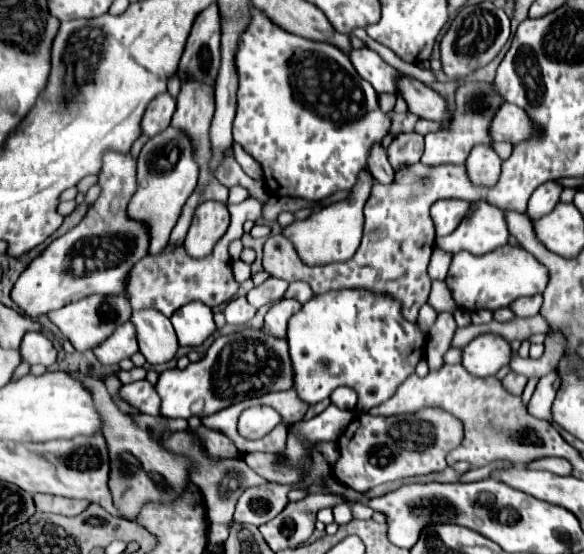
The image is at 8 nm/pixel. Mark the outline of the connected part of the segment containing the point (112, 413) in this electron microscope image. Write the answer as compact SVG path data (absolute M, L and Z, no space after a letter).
M80 373L72 375L76 375L78 379L82 377L84 383L92 387L92 395L96 395L96 403L100 403L100 411L104 411L104 419L108 419L108 423L112 423L112 431L116 431L116 435L106 437L106 445L110 455L108 487L120 515L126 519L136 519L146 503L172 503L178 499L178 495L184 495L188 491L188 485L192 485L192 479L188 475L192 463L188 457L176 455L164 447L164 437L168 435L168 431L172 433L168 421L150 415L138 415L138 417L122 415L118 407L112 403L104 381Z

